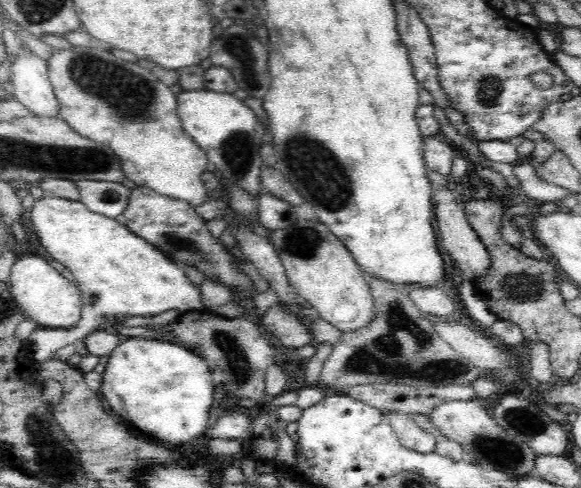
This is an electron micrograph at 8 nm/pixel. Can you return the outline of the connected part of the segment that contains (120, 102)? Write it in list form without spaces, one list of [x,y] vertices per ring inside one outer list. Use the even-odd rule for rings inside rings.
[[[73,46],[71,50],[57,50],[54,48],[52,57],[46,62],[50,83],[53,86],[54,95],[61,107],[61,119],[66,121],[68,125],[73,127],[73,129],[78,131],[78,134],[81,134],[83,137],[89,138],[98,144],[110,147],[110,149],[116,153],[118,159],[120,159],[121,168],[122,171],[125,172],[126,179],[136,183],[138,186],[144,186],[155,190],[158,194],[163,194],[164,196],[184,201],[194,208],[202,206],[205,202],[209,201],[207,195],[208,190],[204,187],[206,166],[209,163],[206,153],[204,153],[203,150],[195,144],[192,138],[185,133],[180,117],[178,117],[177,114],[176,94],[171,92],[170,87],[166,86],[166,83],[160,82],[154,74],[150,74],[148,70],[144,70],[144,68],[141,68],[138,64],[120,60],[116,58],[116,56],[113,56],[110,51],[104,51],[93,47],[85,48]]]

